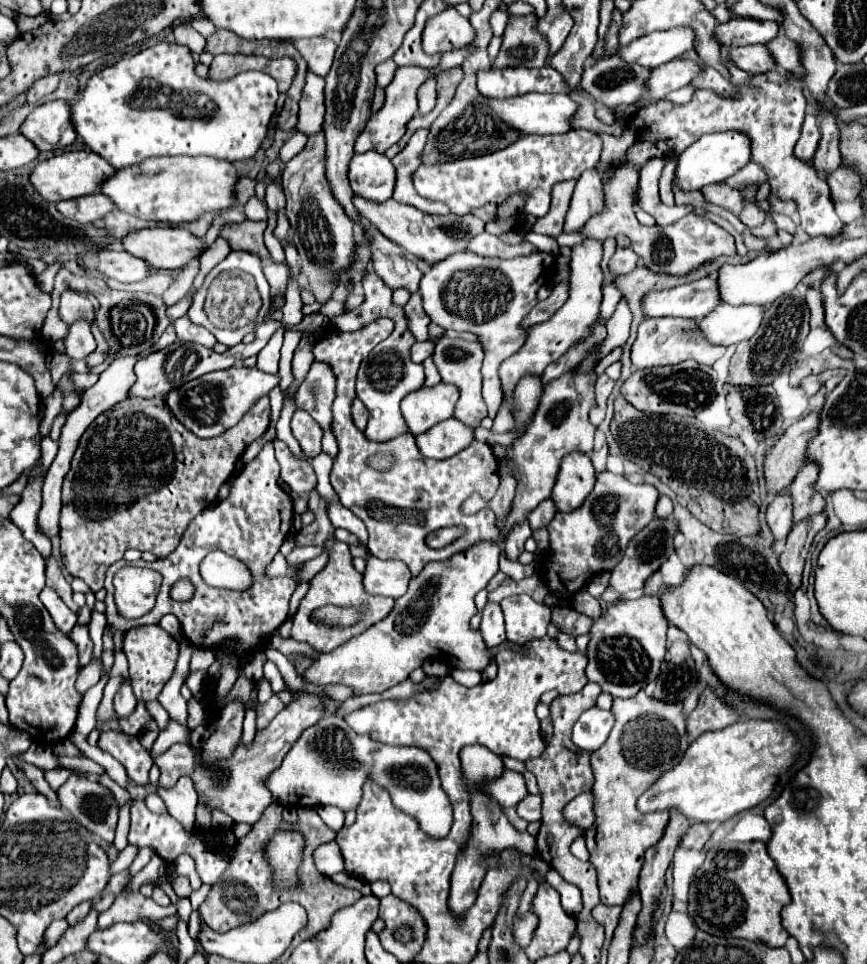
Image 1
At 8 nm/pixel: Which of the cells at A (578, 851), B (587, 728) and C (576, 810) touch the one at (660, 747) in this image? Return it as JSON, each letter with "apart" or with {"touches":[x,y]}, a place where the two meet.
{"A":{"touches":[586,847]},"B":{"touches":[609,732]},"C":{"touches":[592,810]}}

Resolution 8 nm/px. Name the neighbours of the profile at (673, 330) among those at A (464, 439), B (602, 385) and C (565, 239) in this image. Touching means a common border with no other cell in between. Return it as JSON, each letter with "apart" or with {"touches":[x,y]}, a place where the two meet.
{"A":"apart","B":"apart","C":"apart"}

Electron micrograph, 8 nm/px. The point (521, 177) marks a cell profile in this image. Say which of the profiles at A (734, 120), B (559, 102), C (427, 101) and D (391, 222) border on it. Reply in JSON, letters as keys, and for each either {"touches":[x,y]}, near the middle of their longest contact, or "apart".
{"A":{"touches":[601,147]},"B":{"touches":[549,134]},"C":"apart","D":{"touches":[459,216]}}

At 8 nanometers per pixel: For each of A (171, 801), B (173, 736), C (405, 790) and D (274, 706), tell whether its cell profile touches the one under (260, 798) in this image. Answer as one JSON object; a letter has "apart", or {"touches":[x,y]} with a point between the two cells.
{"A":{"touches":[176,783]},"B":{"touches":[170,746]},"C":{"touches":[284,757]},"D":{"touches":[272,719]}}

